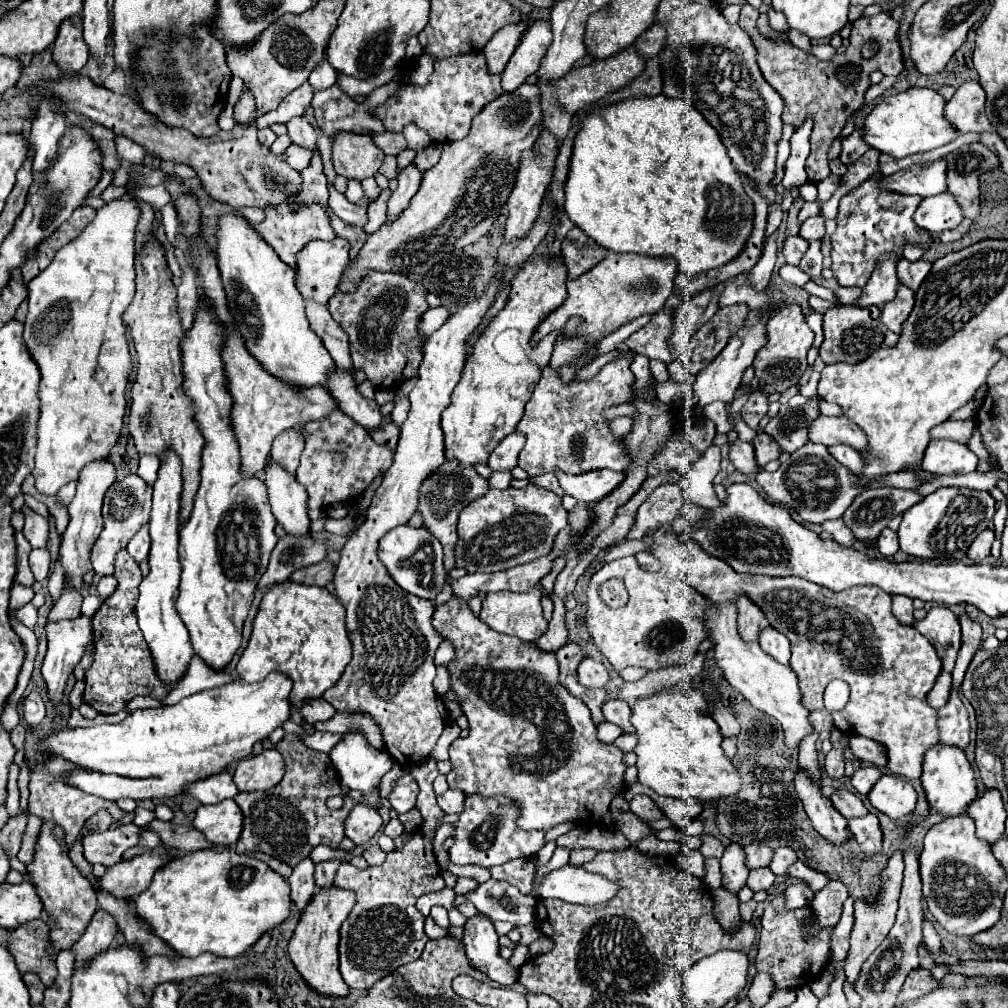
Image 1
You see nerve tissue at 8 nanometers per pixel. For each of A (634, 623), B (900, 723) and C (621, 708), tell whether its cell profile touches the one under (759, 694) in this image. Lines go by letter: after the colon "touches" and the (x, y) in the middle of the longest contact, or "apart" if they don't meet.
A: touches (705, 620)
B: touches (799, 687)
C: apart

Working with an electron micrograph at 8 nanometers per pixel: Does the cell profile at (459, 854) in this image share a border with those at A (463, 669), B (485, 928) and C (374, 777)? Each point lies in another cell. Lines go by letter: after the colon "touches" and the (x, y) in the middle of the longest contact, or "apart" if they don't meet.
A: touches (516, 804)
B: apart
C: apart

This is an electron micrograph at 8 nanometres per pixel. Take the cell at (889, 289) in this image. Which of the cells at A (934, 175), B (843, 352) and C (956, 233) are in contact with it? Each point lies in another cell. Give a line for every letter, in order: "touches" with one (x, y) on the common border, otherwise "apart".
A: apart
B: touches (867, 306)
C: apart

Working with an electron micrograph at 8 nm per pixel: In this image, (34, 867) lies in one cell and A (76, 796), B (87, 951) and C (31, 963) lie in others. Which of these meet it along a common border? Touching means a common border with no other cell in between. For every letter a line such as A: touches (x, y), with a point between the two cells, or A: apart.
A: touches (61, 829)
B: touches (85, 928)
C: touches (49, 944)

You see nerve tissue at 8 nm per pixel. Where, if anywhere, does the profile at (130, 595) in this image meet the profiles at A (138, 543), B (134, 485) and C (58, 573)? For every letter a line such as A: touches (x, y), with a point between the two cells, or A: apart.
A: touches (130, 555)
B: touches (115, 558)
C: apart

